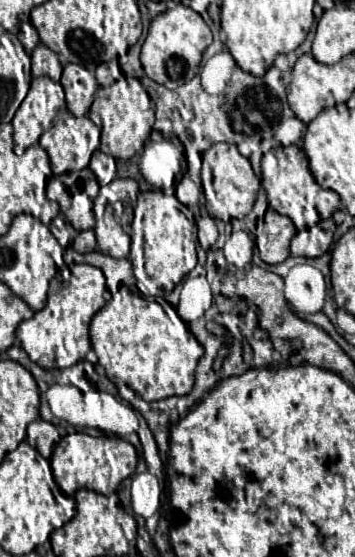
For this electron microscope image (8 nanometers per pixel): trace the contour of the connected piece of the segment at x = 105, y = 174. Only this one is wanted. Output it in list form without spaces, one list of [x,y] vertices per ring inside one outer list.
[[[99,149],[93,153],[89,168],[97,175],[99,185],[107,185],[115,179],[115,159]]]

